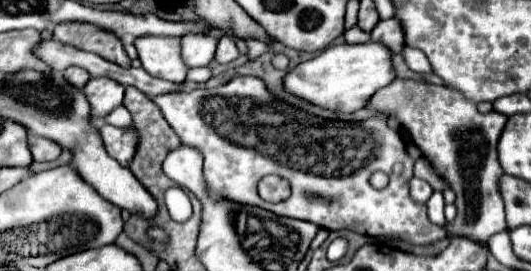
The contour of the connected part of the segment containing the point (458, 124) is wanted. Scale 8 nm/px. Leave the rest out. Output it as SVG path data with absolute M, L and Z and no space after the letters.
M395 78L391 84L377 90L367 108L393 116L399 126L411 134L415 146L431 162L435 172L455 192L457 218L451 222L449 234L485 242L491 234L507 230L499 190L499 178L505 172L497 158L497 142L507 122L505 114L481 114L475 104L469 104L469 100L447 86L403 78Z

